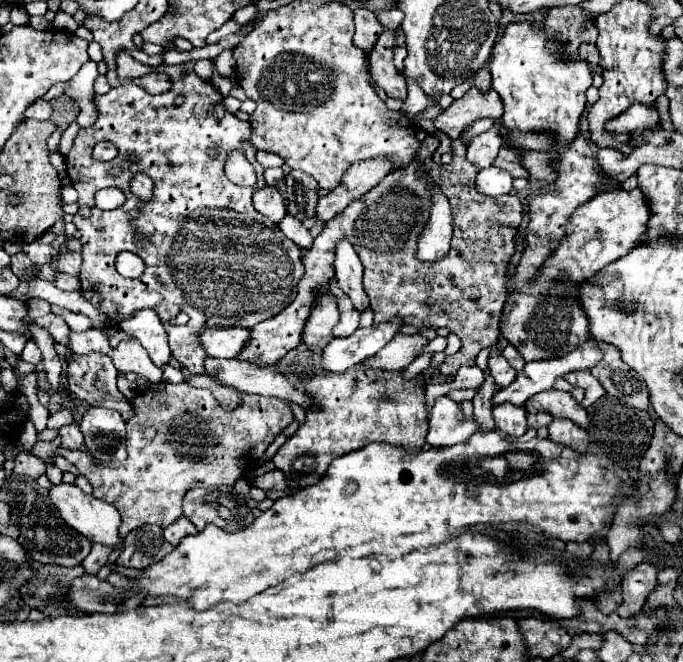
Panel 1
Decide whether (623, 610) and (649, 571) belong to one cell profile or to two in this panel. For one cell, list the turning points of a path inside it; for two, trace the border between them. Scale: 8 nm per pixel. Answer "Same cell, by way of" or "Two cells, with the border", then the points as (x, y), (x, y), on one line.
Same cell, by way of (643, 589)

